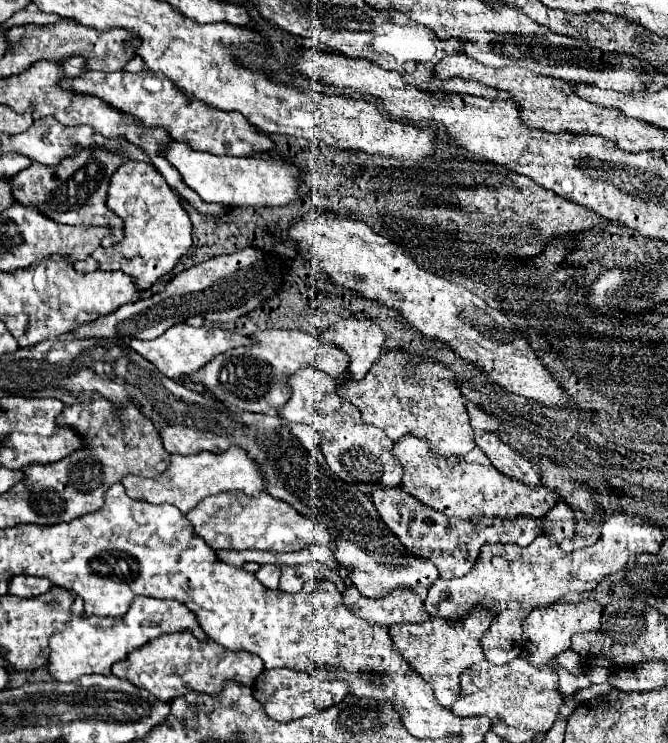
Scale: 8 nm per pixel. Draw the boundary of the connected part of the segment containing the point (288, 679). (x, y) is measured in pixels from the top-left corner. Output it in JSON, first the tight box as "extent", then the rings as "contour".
{"extent":[253,669,347,721],"contour":[[[265,669],[253,685],[253,697],[263,705],[265,713],[275,721],[293,721],[307,717],[315,711],[323,711],[339,705],[347,695],[347,685],[343,681],[317,681],[315,677],[295,671],[295,669]]]}

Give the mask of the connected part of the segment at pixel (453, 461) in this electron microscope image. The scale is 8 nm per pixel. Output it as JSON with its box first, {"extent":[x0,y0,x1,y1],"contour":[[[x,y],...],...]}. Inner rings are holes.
{"extent":[393,435,559,519],"contour":[[[405,435],[393,445],[393,453],[403,465],[401,487],[407,489],[407,493],[411,493],[425,505],[431,505],[449,517],[463,519],[473,519],[481,515],[495,515],[505,519],[515,515],[543,517],[559,501],[555,489],[549,489],[545,485],[525,485],[515,477],[503,475],[477,447],[471,449],[471,453],[467,455],[439,457],[433,455],[427,439]]]}

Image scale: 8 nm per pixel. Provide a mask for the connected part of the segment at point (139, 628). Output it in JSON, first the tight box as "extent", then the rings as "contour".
{"extent":[49,597,205,681],"contour":[[[75,597],[65,629],[51,635],[49,671],[57,681],[75,681],[91,673],[109,675],[111,665],[127,657],[129,651],[149,643],[151,639],[163,633],[185,631],[185,629],[191,629],[199,639],[205,637],[203,629],[199,629],[199,621],[195,619],[195,613],[191,613],[187,607],[181,607],[179,601],[135,597],[127,615],[113,619],[113,617],[87,617],[83,611],[83,601]]]}

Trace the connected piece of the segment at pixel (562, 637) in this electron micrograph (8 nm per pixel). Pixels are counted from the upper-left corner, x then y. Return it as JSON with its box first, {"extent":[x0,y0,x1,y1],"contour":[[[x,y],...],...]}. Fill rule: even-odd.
{"extent":[523,599,603,667],"contour":[[[585,599],[579,603],[553,603],[545,605],[539,609],[533,609],[525,619],[523,619],[523,649],[529,651],[529,663],[535,667],[545,667],[549,659],[557,657],[561,651],[571,647],[571,637],[573,633],[585,633],[591,629],[599,629],[601,625],[601,613],[603,607],[597,601]]]}

